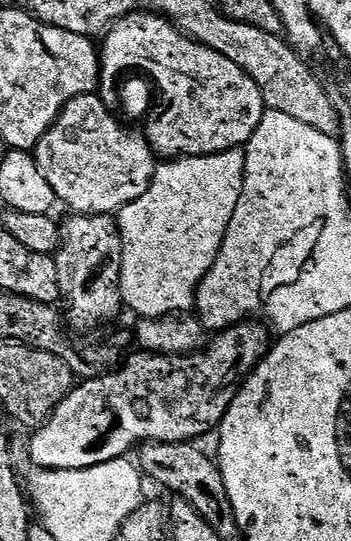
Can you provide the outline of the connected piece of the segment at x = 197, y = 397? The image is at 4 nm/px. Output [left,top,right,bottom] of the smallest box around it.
[30,318,272,472]

